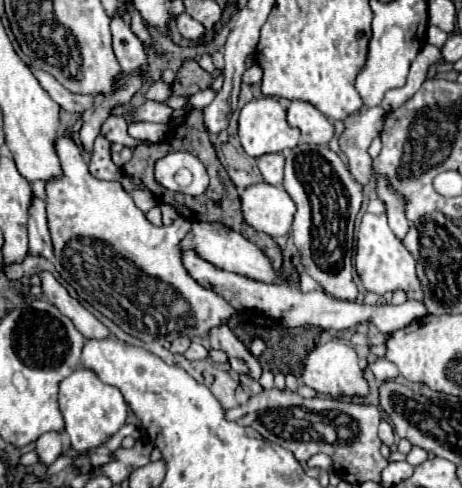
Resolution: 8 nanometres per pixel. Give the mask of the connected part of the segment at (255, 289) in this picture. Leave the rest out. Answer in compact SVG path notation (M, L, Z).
M187 249L183 253L183 265L189 271L189 275L193 279L197 279L197 283L201 283L203 287L209 287L217 293L223 293L223 297L239 311L255 311L261 315L267 315L275 321L279 321L285 327L301 327L301 325L317 325L321 329L337 329L337 331L345 331L345 329L353 329L361 323L373 323L381 333L393 333L397 329L407 327L409 323L413 323L415 319L421 319L427 315L427 307L423 301L415 301L415 299L407 299L401 305L391 305L391 303L377 303L377 305L363 305L357 301L341 301L335 299L333 295L329 295L327 291L311 291L311 293L303 293L301 289L293 287L293 285L269 285L269 283L261 283L237 273L229 273L229 271L221 271L219 267L215 267L213 263L201 259L193 249Z

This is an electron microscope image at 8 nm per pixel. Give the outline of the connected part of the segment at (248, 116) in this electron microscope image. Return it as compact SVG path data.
M261 97L261 99L251 99L239 115L239 139L247 155L251 157L261 157L265 153L283 153L287 149L297 147L299 143L299 131L293 129L287 123L287 109L281 105L279 99L275 97Z

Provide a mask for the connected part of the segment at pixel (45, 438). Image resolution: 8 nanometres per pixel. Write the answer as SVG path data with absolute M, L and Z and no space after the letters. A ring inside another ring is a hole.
M45 433L35 441L35 453L39 457L39 463L51 465L63 451L65 437L57 433Z

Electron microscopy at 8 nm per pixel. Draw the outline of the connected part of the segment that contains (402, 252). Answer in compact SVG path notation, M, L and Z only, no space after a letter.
M371 213L363 215L357 233L355 269L357 275L361 277L363 287L377 295L385 295L387 291L397 291L397 289L405 289L407 293L421 289L421 283L415 273L415 259L411 251L403 245L403 241L395 237L391 227L387 225L385 215L371 215Z

